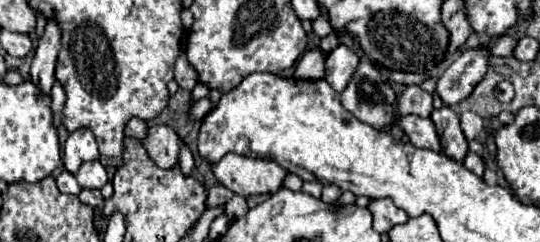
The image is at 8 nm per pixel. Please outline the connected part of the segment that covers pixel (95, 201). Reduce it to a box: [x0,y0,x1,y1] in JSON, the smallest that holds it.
[79,189,103,207]

